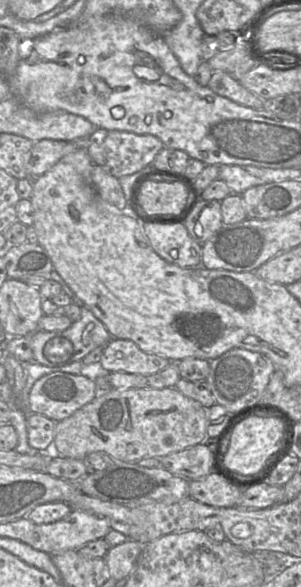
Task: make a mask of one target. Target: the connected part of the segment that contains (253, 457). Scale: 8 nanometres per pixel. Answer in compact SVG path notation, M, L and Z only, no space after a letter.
M251 416L240 422L229 433L221 458L221 467L236 475L246 476L257 472L267 457L280 444L283 435L283 423L277 418Z

